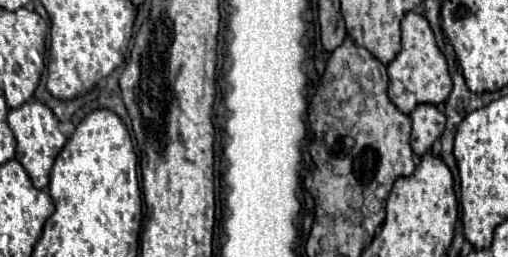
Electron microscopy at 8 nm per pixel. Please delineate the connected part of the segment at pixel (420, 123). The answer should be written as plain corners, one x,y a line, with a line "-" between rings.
419,105
413,113
413,131
411,131
411,147
417,157
431,151
433,143
445,131
445,115
435,105

